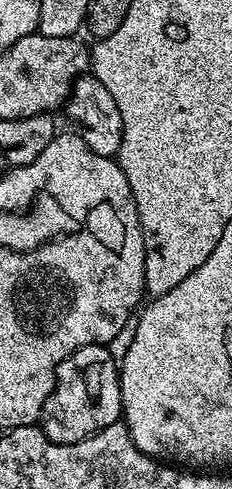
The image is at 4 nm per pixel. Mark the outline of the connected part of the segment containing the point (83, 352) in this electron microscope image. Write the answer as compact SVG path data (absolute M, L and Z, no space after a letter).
M104 345L79 347L63 363L59 363L53 390L43 403L41 430L55 443L74 445L111 423L122 420L121 375L119 361L113 357L112 348Z

